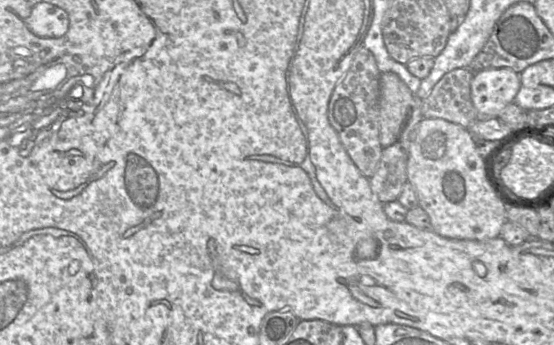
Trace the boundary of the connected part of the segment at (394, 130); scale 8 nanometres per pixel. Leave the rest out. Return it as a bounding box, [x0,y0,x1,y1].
[379,72,414,148]

